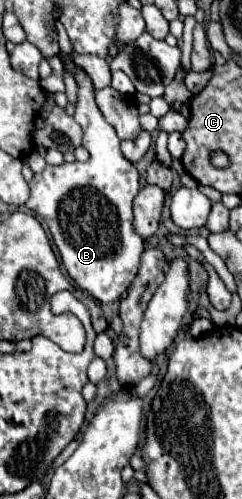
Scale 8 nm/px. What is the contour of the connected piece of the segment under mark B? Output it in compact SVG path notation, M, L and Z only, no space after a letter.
M74 54L66 56L72 62L72 76L78 84L78 100L74 120L84 130L84 148L90 152L86 162L46 166L30 180L30 198L26 206L44 222L58 246L62 264L70 278L102 304L118 302L138 274L144 240L132 230L132 200L140 192L140 176L132 162L120 152L120 138L104 120L94 94L96 88L86 70L74 64Z

